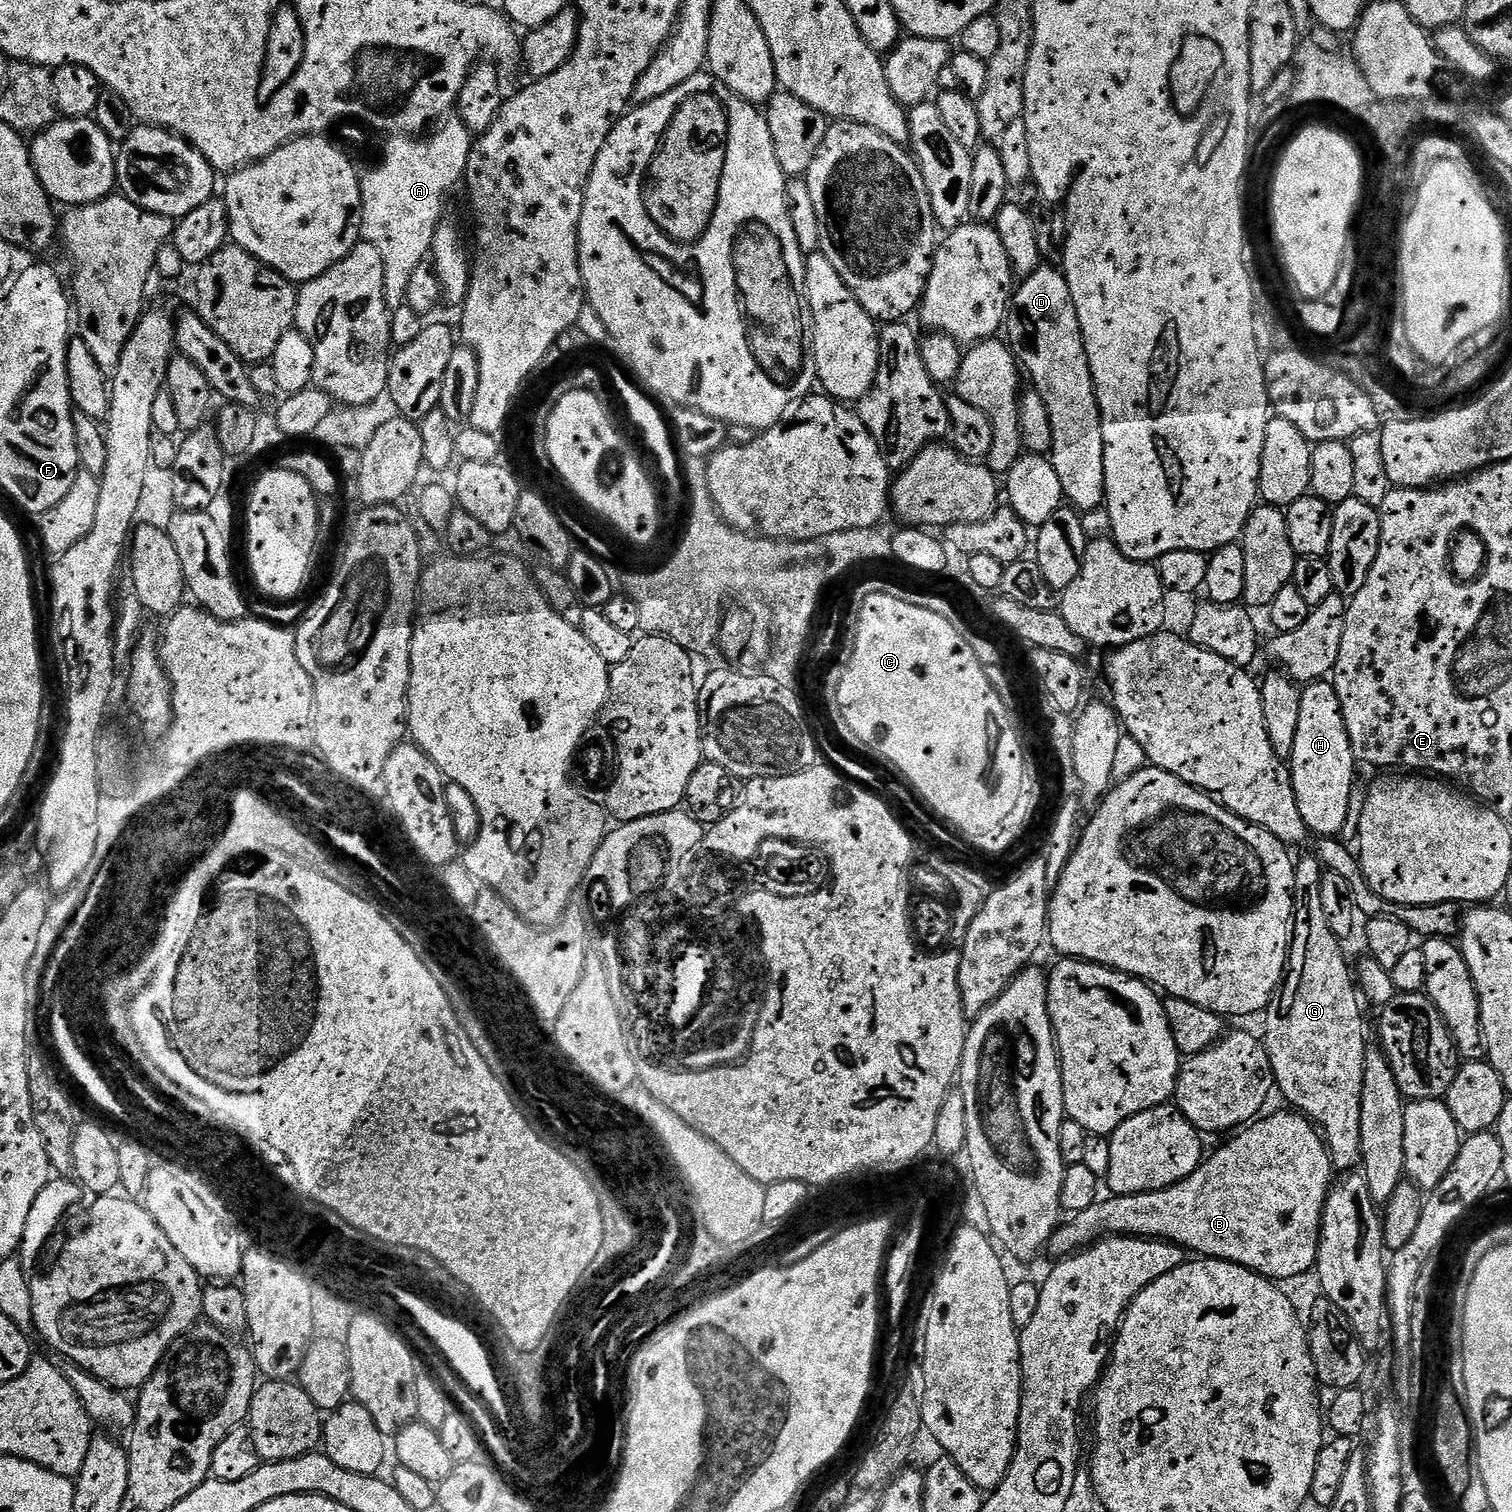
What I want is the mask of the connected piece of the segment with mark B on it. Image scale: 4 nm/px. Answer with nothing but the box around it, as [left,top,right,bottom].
[1047,1110,1334,1282]

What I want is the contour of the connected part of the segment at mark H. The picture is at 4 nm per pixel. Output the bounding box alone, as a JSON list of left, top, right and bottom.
[1290,679,1358,826]

